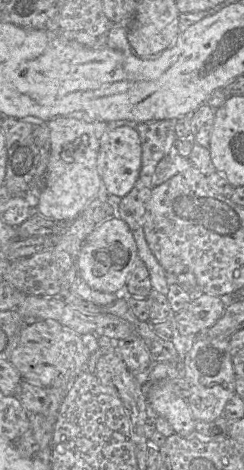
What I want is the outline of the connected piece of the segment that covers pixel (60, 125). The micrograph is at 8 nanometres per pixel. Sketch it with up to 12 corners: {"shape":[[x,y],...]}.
{"shape":[[48,121],[50,156],[35,210],[69,222],[100,191],[110,124]]}

